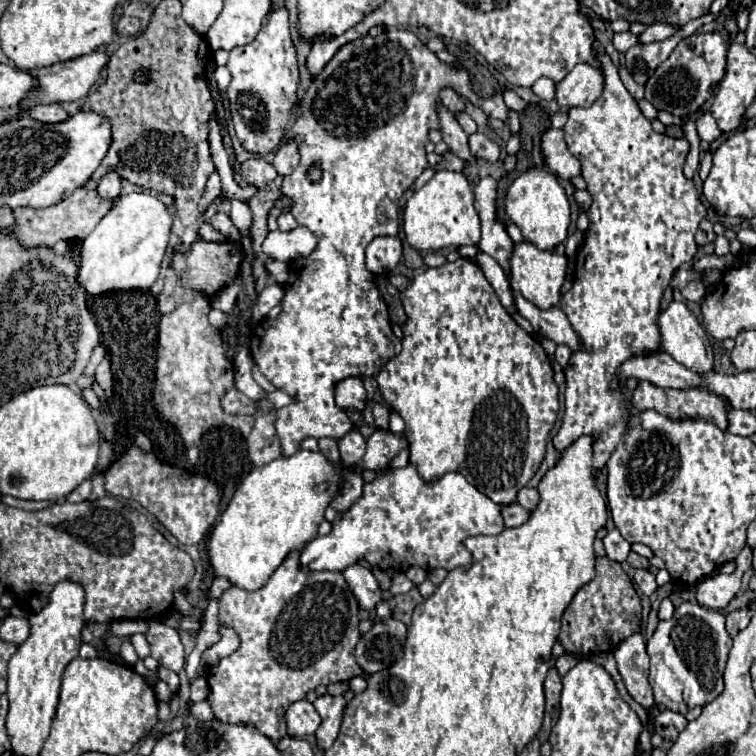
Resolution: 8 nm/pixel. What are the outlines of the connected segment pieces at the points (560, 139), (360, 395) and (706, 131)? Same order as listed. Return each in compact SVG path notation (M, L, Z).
M548 129L542 135L542 153L546 157L548 169L560 179L570 181L580 175L580 161L568 151L562 129Z
M346 377L336 383L334 387L336 405L342 409L354 409L362 411L366 405L366 391L360 377Z
M704 113L704 115L696 121L696 127L698 127L698 135L700 135L700 137L720 137L720 135L722 135L722 131L718 129L716 119L712 119L710 113Z

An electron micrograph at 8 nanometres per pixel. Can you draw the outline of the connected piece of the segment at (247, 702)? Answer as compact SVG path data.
M298 551L296 553L290 553L288 559L272 573L272 577L268 579L268 583L264 587L260 587L258 591L254 593L246 593L244 589L240 587L230 587L228 591L222 593L220 597L220 623L224 625L230 625L238 631L238 635L242 637L242 645L236 653L232 653L230 657L224 657L220 659L214 667L210 667L208 671L208 703L212 705L212 711L214 711L214 717L218 721L224 721L224 723L250 723L254 725L260 733L264 733L266 737L270 737L272 741L278 741L286 735L286 711L290 707L290 703L296 703L300 699L306 699L306 693L316 689L318 685L330 685L330 683L336 683L336 681L342 681L342 683L348 683L354 675L362 675L364 671L358 667L356 659L354 659L354 647L356 643L360 641L360 631L358 631L358 623L360 623L360 617L358 617L358 603L350 591L350 587L346 585L342 573L332 573L332 571L300 571L298 569Z

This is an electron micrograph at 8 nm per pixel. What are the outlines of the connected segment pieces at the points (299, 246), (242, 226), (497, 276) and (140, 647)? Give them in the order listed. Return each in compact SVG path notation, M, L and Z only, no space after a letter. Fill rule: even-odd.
M296 227L294 231L288 233L272 231L268 233L262 249L272 259L288 263L298 257L308 257L316 249L316 235L312 235L312 231L304 227Z
M228 199L230 201L230 217L234 219L234 225L244 233L250 229L252 225L252 213L250 213L250 207L244 203L244 201L238 201L238 199Z
M479 252L476 257L478 266L484 271L486 279L490 281L490 285L494 287L500 303L506 307L508 313L516 313L514 309L514 301L512 301L512 293L510 293L510 287L508 287L508 279L504 275L503 269L498 263L489 255Z
M134 633L134 635L130 637L130 641L132 641L132 645L134 649L136 649L136 653L138 653L138 657L140 657L140 659L144 659L144 657L148 657L148 655L150 655L148 641L142 633Z

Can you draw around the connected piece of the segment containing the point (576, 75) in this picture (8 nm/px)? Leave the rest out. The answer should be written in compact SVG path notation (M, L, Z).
M576 65L558 85L556 103L562 109L590 107L604 89L604 75L590 65Z

